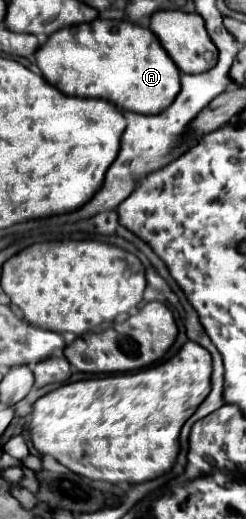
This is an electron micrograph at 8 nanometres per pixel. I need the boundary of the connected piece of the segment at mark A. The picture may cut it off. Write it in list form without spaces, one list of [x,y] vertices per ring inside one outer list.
[[[94,19],[86,25],[58,29],[36,53],[36,63],[50,85],[76,97],[102,97],[118,109],[160,113],[180,89],[180,69],[160,45],[158,37],[138,23]]]

